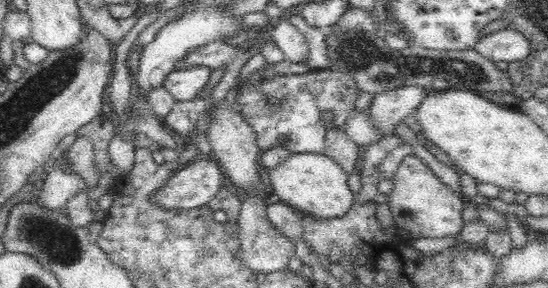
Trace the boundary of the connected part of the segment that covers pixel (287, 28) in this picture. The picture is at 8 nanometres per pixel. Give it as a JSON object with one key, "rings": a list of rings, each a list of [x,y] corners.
{"rings":[[[279,20],[277,25],[270,29],[270,36],[284,53],[284,59],[293,63],[307,63],[309,59],[309,47],[305,36],[301,34],[291,22]]]}

